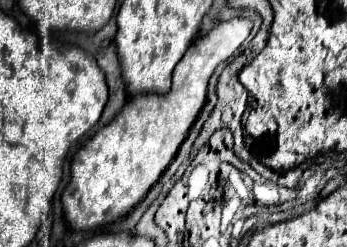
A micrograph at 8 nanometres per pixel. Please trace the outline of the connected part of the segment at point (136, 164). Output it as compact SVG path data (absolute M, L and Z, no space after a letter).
M232 18L214 26L186 50L178 68L174 68L172 88L168 94L130 96L114 120L100 128L96 136L72 158L70 180L62 192L62 206L66 222L74 230L92 230L110 224L134 210L134 206L170 166L180 144L186 140L192 124L206 104L212 74L220 64L236 56L250 32L252 20L248 18Z

